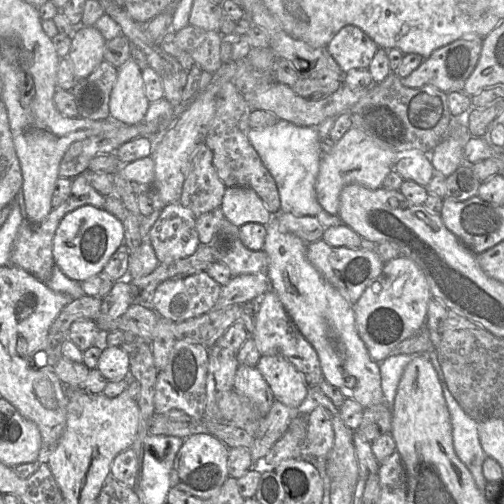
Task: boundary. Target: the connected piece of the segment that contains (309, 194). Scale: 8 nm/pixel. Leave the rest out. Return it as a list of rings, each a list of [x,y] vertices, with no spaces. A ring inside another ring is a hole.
[[[279,119],[272,126],[250,129],[248,139],[275,180],[281,211],[298,217],[316,217],[325,228],[343,224],[338,215],[326,212],[316,198],[315,184],[323,156],[316,127],[299,126]]]

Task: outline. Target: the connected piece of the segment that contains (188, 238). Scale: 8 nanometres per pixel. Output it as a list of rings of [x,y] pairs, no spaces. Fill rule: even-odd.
[[[179,202],[163,207],[148,240],[161,264],[187,258],[201,246],[195,215]]]

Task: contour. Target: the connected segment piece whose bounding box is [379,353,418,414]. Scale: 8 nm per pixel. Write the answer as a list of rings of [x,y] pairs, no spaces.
[[[391,353],[387,358],[385,358],[382,362],[379,363],[380,375],[381,375],[381,387],[382,387],[384,397],[385,397],[385,403],[391,408],[391,414],[392,414],[392,406],[394,404],[397,387],[398,387],[398,384],[399,384],[400,379],[402,377],[403,371],[404,371],[406,365],[416,355],[418,355],[418,354],[394,354],[394,353]]]

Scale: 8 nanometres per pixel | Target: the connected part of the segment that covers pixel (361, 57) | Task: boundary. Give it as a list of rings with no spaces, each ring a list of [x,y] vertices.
[[[354,25],[339,30],[326,48],[343,73],[352,69],[368,69],[379,49],[363,30]]]

